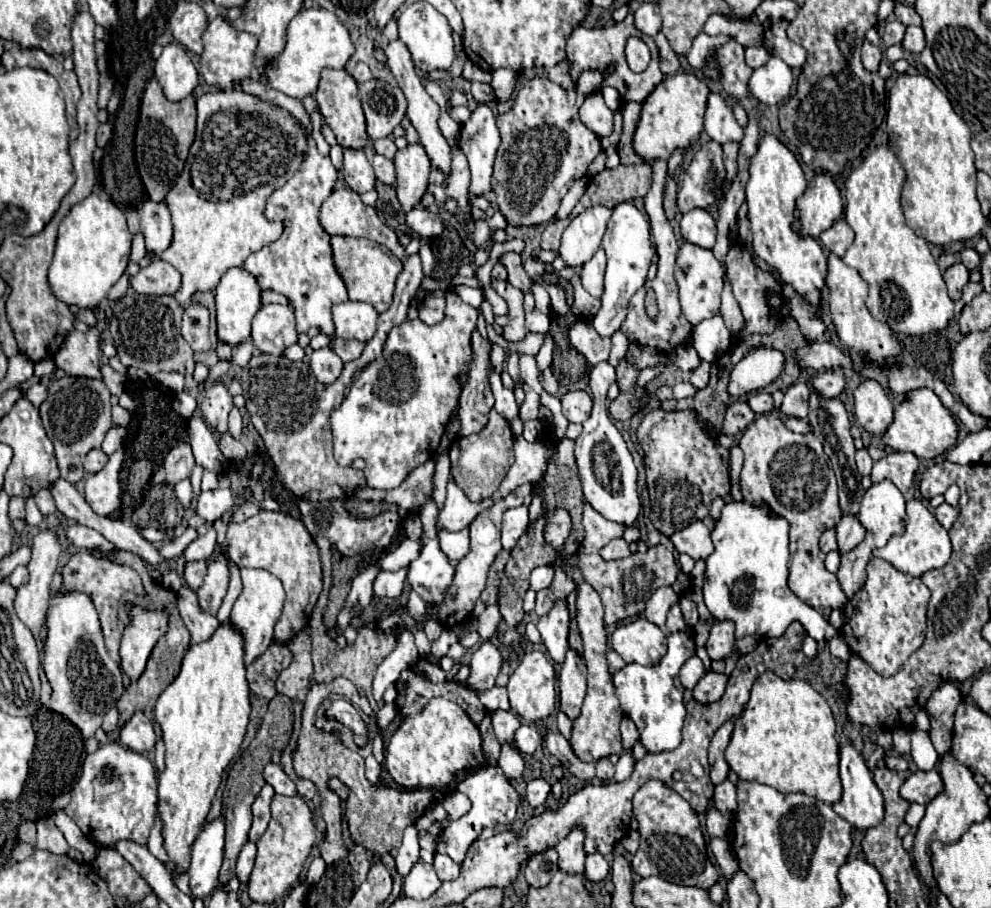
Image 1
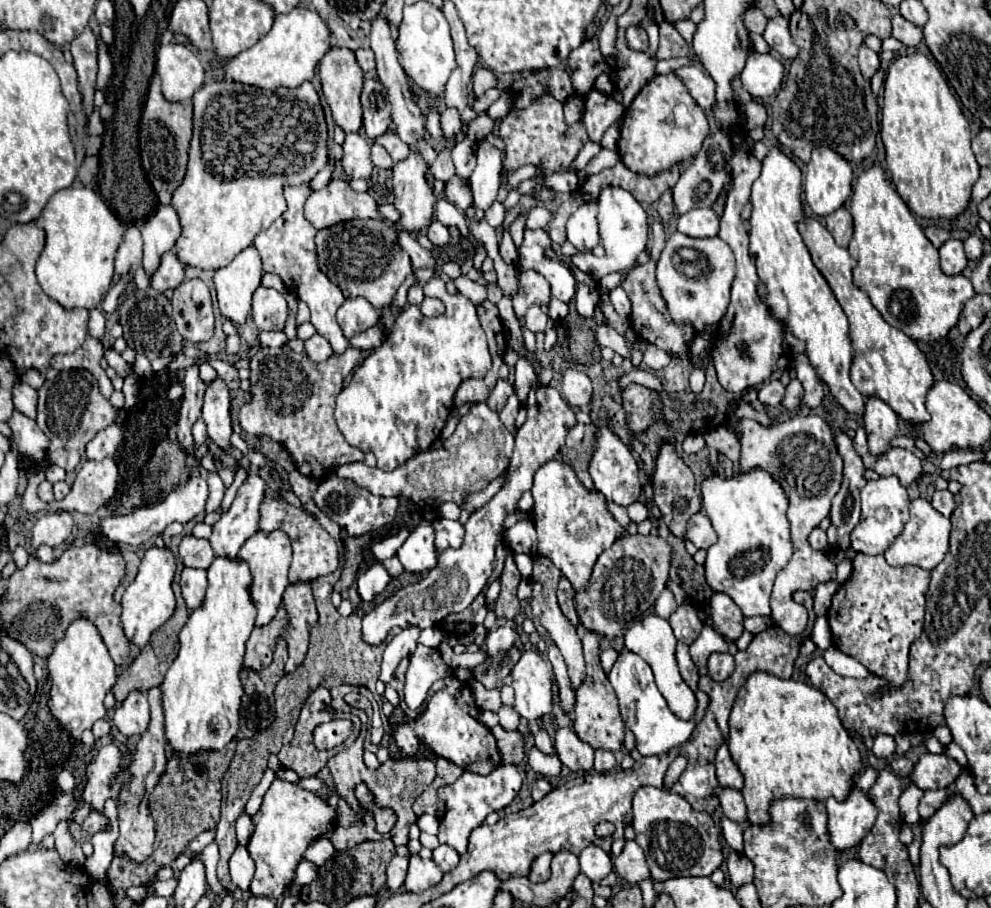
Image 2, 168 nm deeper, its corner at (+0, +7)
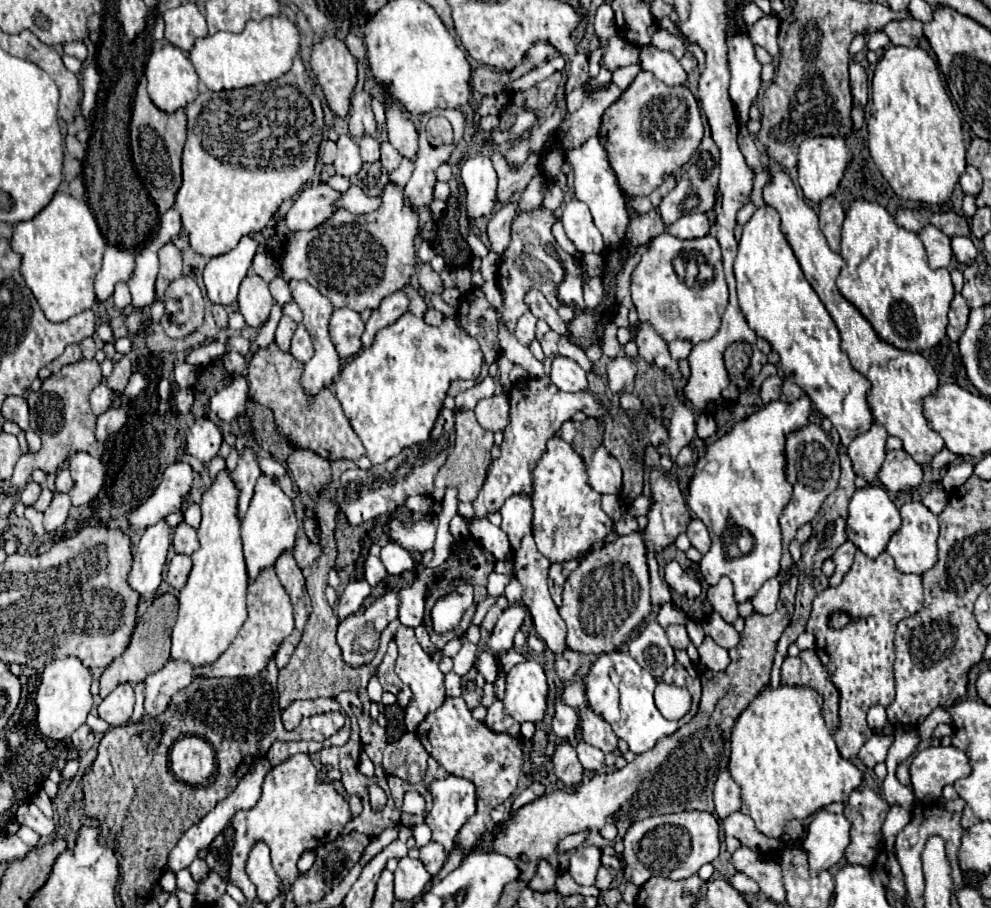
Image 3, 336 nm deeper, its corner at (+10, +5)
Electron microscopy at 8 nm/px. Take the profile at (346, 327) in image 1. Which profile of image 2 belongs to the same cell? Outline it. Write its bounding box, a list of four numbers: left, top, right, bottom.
[338,298,378,338]

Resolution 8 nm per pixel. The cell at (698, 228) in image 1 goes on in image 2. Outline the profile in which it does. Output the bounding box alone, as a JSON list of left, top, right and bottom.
[678,208,720,238]

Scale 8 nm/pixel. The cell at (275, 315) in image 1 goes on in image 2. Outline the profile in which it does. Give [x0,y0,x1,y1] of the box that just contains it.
[252,286,288,330]

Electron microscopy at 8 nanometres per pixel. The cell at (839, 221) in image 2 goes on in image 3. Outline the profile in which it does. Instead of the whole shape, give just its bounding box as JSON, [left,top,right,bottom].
[820,196,844,252]

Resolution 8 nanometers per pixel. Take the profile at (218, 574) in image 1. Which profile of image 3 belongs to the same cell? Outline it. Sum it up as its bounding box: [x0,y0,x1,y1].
[234,446,260,518]

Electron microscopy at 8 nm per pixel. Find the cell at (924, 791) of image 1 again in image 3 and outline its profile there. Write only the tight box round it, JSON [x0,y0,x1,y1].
[910,746,972,804]

